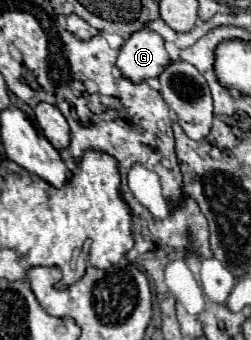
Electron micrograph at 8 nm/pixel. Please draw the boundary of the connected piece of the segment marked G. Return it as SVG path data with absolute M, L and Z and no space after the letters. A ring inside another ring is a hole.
M140 30L134 32L120 48L116 66L126 80L144 82L158 78L160 72L170 64L170 56L164 48L164 40L156 32Z

